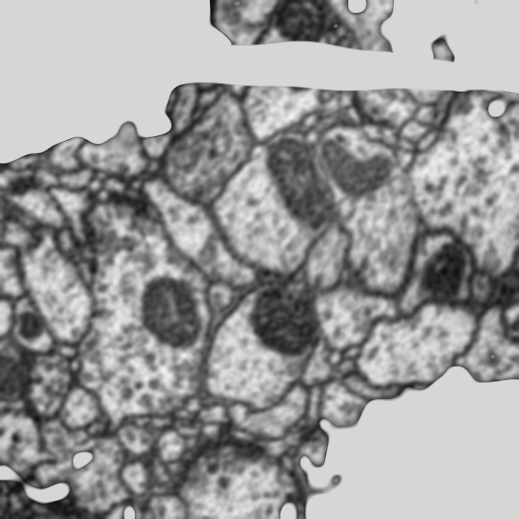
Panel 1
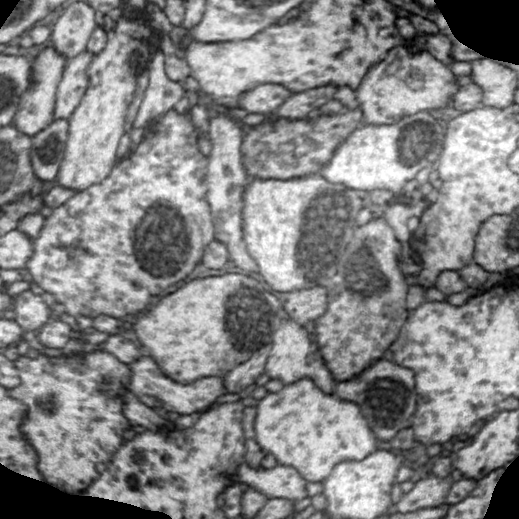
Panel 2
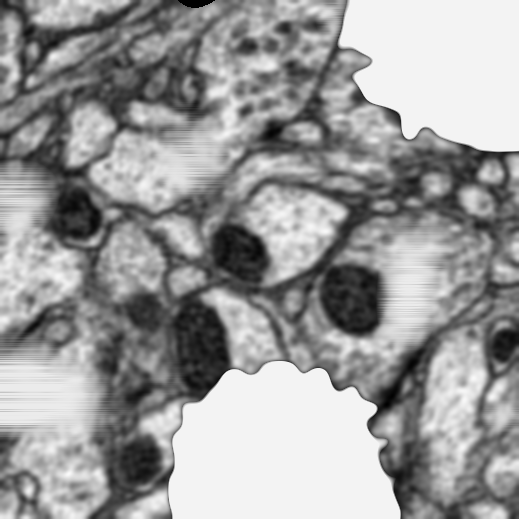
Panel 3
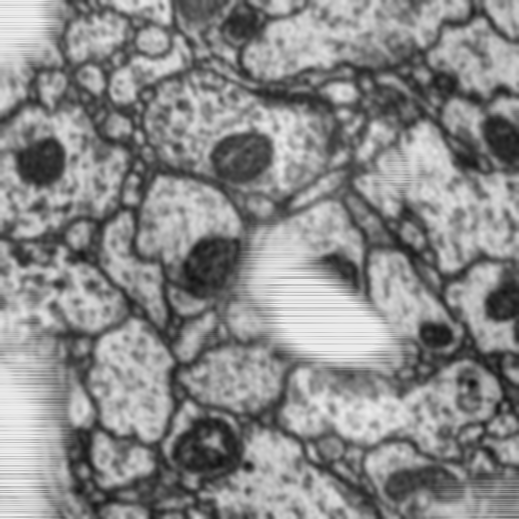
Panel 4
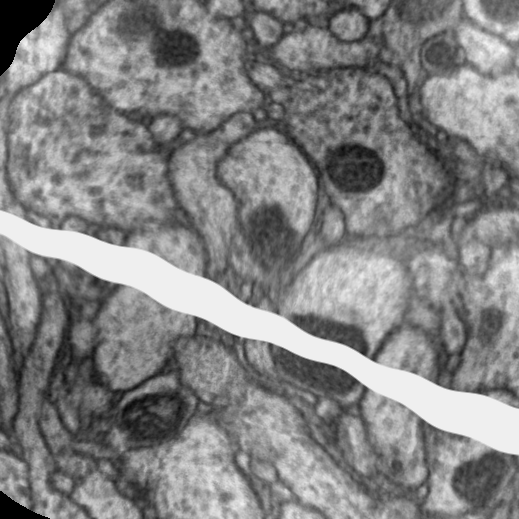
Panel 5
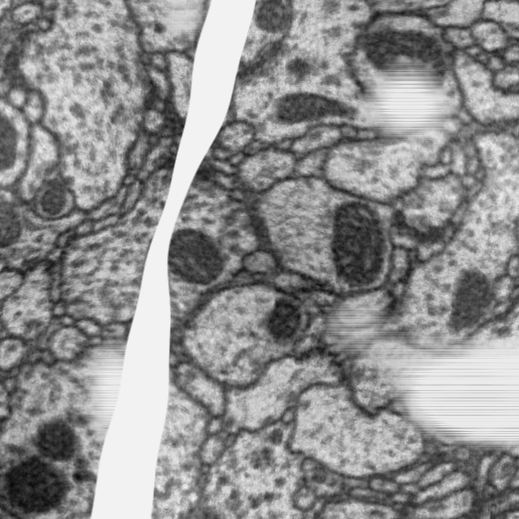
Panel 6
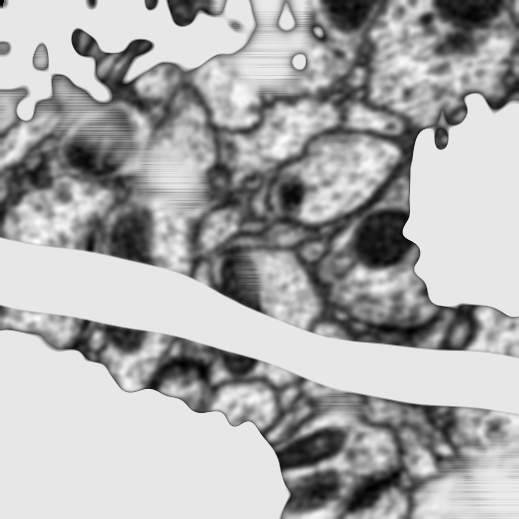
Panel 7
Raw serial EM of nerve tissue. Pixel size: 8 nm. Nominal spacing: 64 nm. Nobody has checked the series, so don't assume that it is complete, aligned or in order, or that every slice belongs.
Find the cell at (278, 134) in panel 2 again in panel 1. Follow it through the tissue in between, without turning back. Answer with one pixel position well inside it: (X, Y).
(200, 161)

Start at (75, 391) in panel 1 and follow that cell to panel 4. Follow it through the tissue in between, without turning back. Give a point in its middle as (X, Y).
(152, 40)

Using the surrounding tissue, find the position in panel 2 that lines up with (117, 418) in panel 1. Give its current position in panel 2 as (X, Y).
(33, 284)

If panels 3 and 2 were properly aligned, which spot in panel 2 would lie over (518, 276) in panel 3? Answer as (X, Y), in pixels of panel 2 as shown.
(18, 217)

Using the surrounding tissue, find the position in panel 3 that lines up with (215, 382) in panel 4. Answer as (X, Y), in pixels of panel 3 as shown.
(131, 241)

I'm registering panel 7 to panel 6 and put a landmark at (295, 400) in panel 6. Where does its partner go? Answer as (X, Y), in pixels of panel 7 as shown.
(265, 115)

